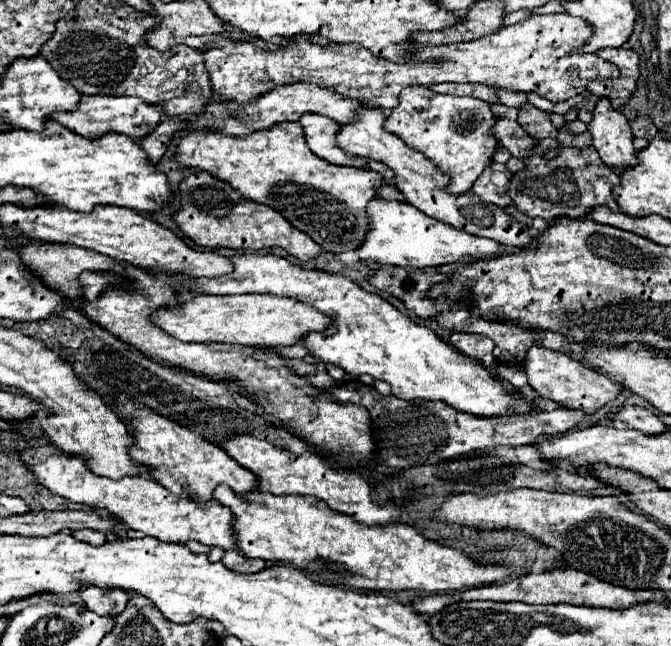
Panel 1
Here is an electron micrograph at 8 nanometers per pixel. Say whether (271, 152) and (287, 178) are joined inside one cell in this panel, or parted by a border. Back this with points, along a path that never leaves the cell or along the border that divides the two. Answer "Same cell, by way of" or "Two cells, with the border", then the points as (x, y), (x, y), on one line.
Same cell, by way of (284, 166), (288, 177)

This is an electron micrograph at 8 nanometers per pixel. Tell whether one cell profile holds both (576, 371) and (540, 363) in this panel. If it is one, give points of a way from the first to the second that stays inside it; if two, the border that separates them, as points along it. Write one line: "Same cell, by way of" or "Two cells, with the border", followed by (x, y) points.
Same cell, by way of (558, 370)

